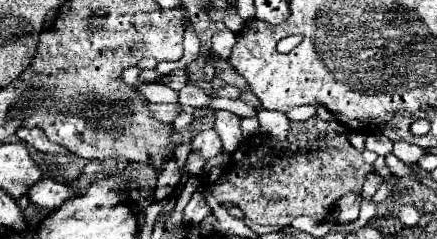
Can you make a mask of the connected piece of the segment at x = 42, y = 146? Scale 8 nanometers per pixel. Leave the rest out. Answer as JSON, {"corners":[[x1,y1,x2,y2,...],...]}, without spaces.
{"corners":[[21,128,17,132,19,140,25,142,25,144,29,144,29,146,33,146,41,154,51,154,51,156,67,156,69,154,67,148,63,148,63,146,53,144,51,140,47,140,47,136,45,136,43,130,39,130,39,132,31,132,31,130,37,130,37,128]]}

